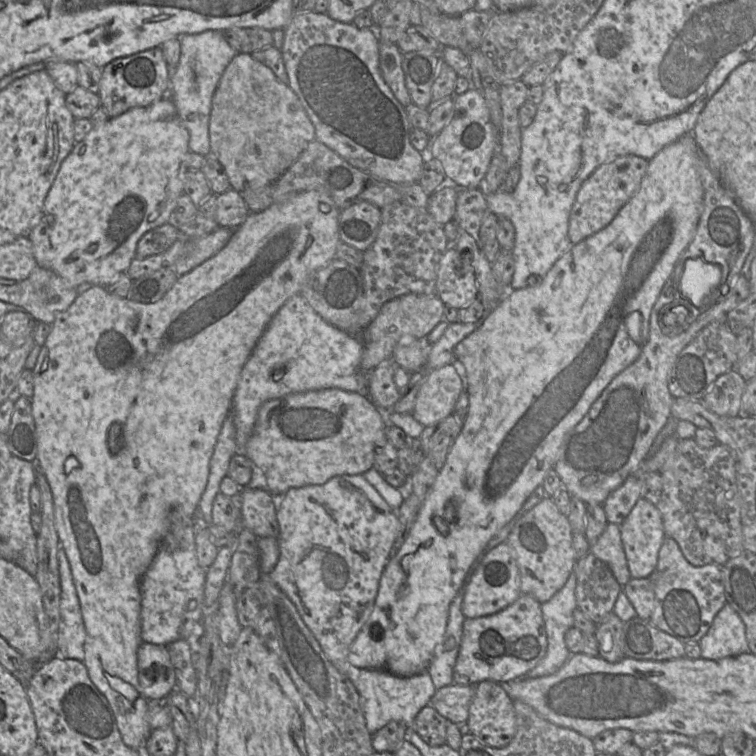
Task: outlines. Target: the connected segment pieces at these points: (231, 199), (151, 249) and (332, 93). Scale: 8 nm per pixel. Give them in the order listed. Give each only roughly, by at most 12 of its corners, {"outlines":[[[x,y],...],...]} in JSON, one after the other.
{"outlines":[[[230,188],[217,195],[218,227],[238,228],[250,211]],[[173,222],[146,232],[136,257],[144,259],[170,248],[180,236]],[[376,26],[284,28],[288,86],[323,143],[393,184],[424,159]]]}

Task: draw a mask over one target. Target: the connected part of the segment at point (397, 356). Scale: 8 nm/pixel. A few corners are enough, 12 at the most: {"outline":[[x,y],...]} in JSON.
{"outline":[[404,336],[392,359],[402,369],[417,372],[426,366],[427,339]]}

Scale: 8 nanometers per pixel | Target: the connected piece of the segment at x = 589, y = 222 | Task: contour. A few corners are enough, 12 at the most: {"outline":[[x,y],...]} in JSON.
{"outline":[[649,161],[599,165],[574,198],[577,244],[608,226],[637,193]]}

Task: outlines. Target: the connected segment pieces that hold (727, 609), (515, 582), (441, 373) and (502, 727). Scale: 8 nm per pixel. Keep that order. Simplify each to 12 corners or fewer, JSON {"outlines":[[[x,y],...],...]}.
{"outlines":[[[729,603],[699,645],[710,660],[750,652],[745,624]],[[506,542],[487,552],[465,583],[462,613],[489,616],[521,596]],[[453,364],[429,371],[413,417],[424,427],[454,412],[463,390]],[[498,682],[474,685],[470,733],[491,747],[517,731],[513,701]]]}

